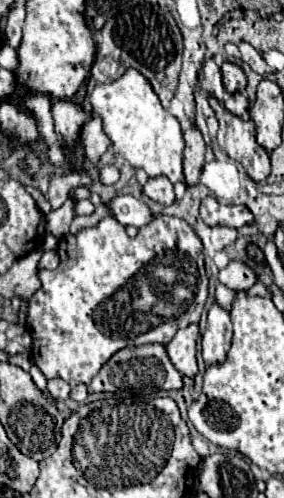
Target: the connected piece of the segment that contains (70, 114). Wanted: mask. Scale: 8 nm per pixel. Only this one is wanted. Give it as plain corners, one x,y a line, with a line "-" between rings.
56,101
52,105
52,117
54,117
56,133
62,137
62,141
74,145
78,137
78,129
88,119
88,113
84,113
80,107
76,107
70,101

